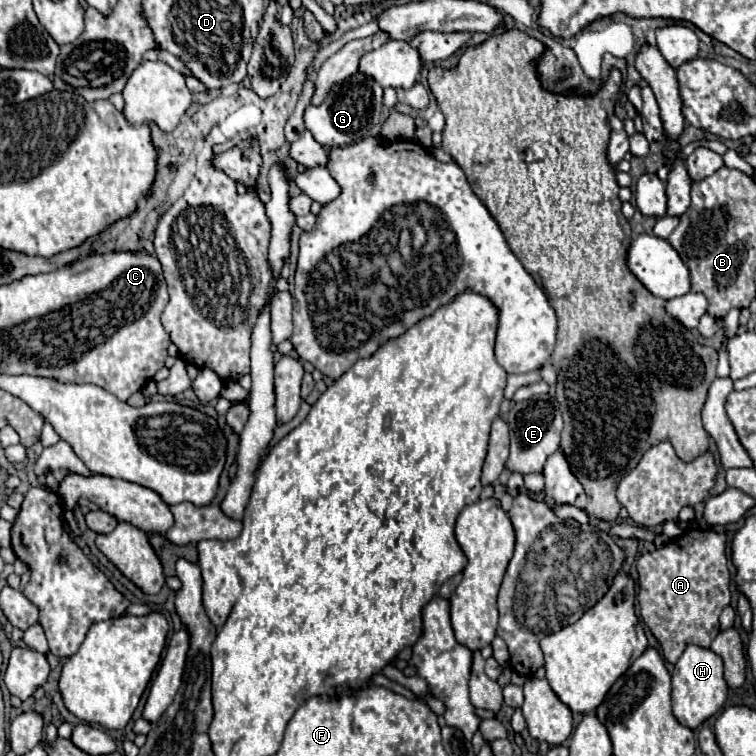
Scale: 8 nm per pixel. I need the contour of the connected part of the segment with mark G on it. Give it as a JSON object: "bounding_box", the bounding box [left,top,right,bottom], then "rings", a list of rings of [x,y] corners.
{"bounding_box":[305,74,383,146],"rings":[[[353,74],[351,78],[335,84],[327,94],[321,106],[307,106],[305,108],[305,126],[311,130],[313,138],[325,146],[345,146],[353,144],[365,136],[379,124],[383,108],[383,88],[363,74]]]}

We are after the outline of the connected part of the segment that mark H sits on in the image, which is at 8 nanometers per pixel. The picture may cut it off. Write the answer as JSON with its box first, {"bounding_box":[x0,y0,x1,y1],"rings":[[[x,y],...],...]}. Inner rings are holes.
{"bounding_box":[673,646,729,730],"rings":[[[687,646],[681,658],[673,668],[673,714],[675,718],[691,728],[697,730],[707,718],[717,714],[727,700],[729,686],[723,676],[723,660],[709,648],[701,646]]]}

